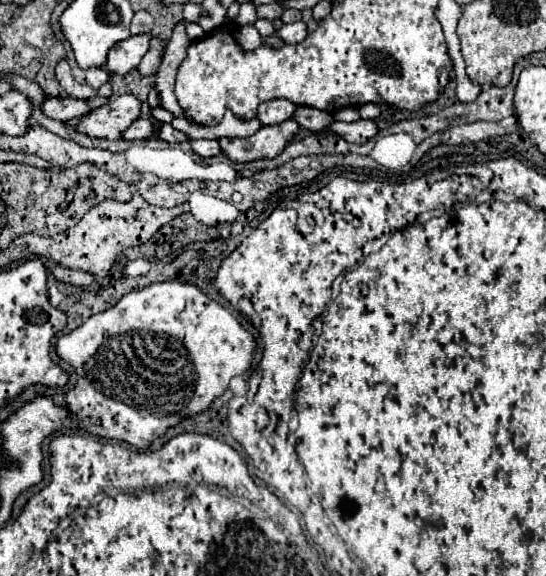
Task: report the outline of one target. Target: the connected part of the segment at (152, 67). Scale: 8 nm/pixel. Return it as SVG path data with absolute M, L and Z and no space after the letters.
M157 36L151 38L151 46L149 46L147 54L143 56L143 60L141 60L141 64L139 64L139 72L141 72L143 76L155 76L155 74L159 72L165 46L167 46L165 40L161 40L161 38L157 38Z

